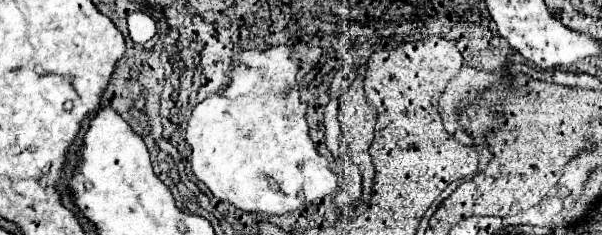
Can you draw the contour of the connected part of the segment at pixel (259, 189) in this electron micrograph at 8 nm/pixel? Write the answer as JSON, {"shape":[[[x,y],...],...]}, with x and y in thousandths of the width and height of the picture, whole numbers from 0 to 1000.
{"shape":[[[475,191],[445,209],[405,209],[385,260],[385,294],[369,387],[329,438],[309,549],[309,600],[319,626],[319,728],[352,813],[355,838],[385,864],[402,898],[429,898],[439,915],[472,915],[492,881],[505,881],[535,838],[551,838],[561,804],[561,753],[545,719],[542,668],[525,643],[512,574],[505,464],[498,464],[498,396],[492,353],[495,277],[482,251],[485,209]]]}

